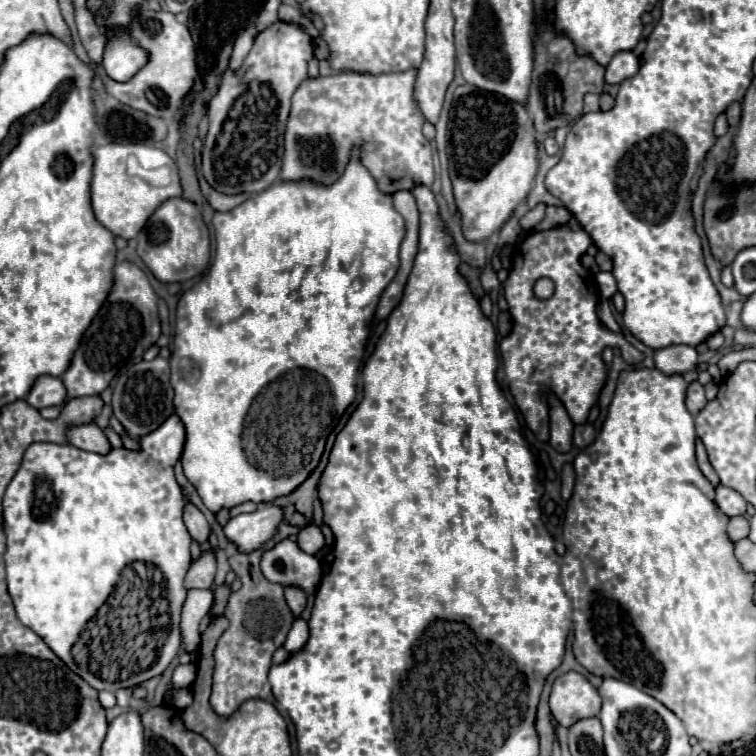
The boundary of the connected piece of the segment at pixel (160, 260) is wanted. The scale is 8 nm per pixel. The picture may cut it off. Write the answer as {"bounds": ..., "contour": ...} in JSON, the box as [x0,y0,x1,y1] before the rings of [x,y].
{"bounds":[136,197,210,283],"contour":[[[184,197],[166,199],[140,231],[136,253],[162,283],[186,281],[202,273],[210,261],[210,235],[198,207]]]}

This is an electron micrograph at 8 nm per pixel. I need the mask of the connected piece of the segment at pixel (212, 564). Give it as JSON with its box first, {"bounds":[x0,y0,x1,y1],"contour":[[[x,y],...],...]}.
{"bounds":[186,551,216,589],"contour":[[[204,551],[198,561],[192,561],[192,567],[186,575],[186,589],[210,589],[216,573],[216,557],[212,551]]]}

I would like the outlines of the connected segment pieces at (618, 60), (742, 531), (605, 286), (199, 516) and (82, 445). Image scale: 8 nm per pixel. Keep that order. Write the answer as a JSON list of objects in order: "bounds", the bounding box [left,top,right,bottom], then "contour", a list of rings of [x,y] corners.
[{"bounds":[606,51,640,83],"contour":[[[620,51],[606,67],[606,83],[622,83],[638,71],[640,63],[632,51]]]},{"bounds":[728,517,750,543],"contour":[[[732,517],[730,523],[728,523],[728,539],[732,543],[738,543],[740,539],[748,537],[748,531],[750,531],[750,525],[744,517]]]},{"bounds":[596,271,616,299],"contour":[[[600,271],[596,273],[596,283],[598,283],[598,291],[602,299],[612,299],[612,295],[616,293],[616,279],[612,273]]]},{"bounds":[184,501,210,545],"contour":[[[188,501],[186,507],[184,507],[184,523],[186,523],[188,533],[192,535],[192,539],[194,539],[198,545],[202,545],[202,543],[208,541],[208,537],[210,537],[208,519],[206,519],[204,513],[202,513],[196,505],[192,505],[190,501]]]},{"bounds":[66,423,110,453],"contour":[[[94,423],[72,425],[72,427],[66,429],[66,435],[68,435],[68,443],[72,443],[78,449],[94,451],[94,453],[108,453],[110,451],[106,435]]]}]

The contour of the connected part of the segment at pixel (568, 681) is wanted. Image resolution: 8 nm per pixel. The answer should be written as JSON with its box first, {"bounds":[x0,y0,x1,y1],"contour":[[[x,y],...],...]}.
{"bounds":[550,671,600,727],"contour":[[[568,671],[552,685],[550,711],[562,727],[570,727],[578,719],[598,715],[600,695],[584,675]]]}

